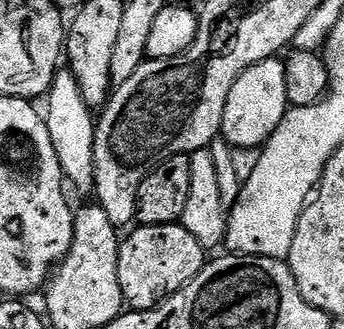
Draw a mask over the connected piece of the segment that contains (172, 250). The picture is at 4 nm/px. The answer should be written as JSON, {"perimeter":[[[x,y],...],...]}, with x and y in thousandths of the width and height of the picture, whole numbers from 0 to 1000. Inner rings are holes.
{"perimeter":[[[523,678],[500,684],[413,684],[390,693],[375,723],[352,733],[346,763],[346,872],[378,942],[448,939],[503,903],[578,824],[602,790],[602,760]]]}

